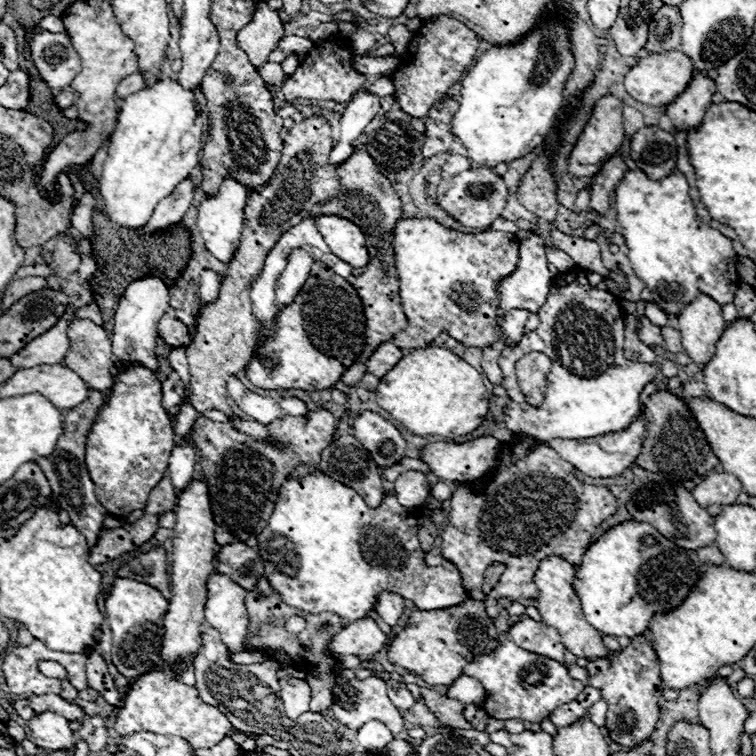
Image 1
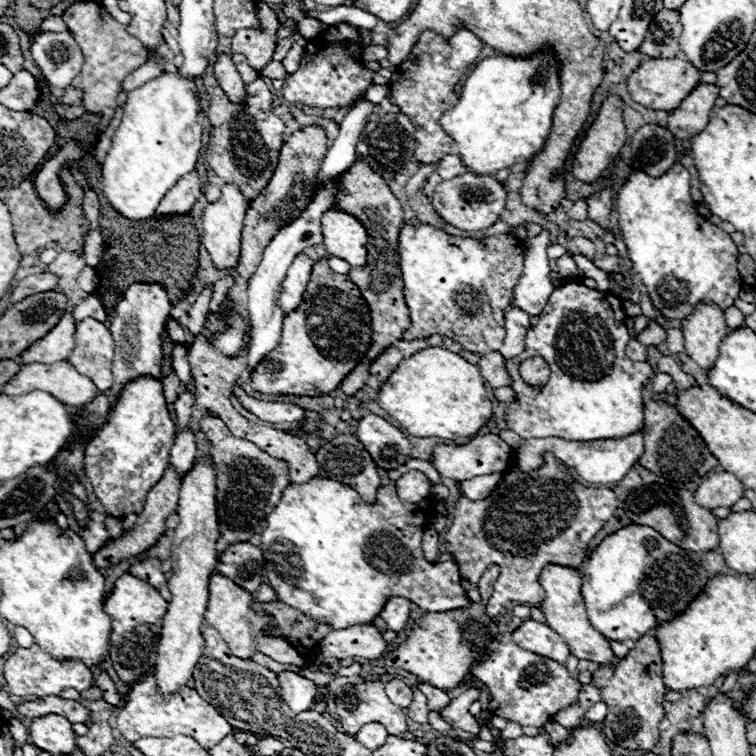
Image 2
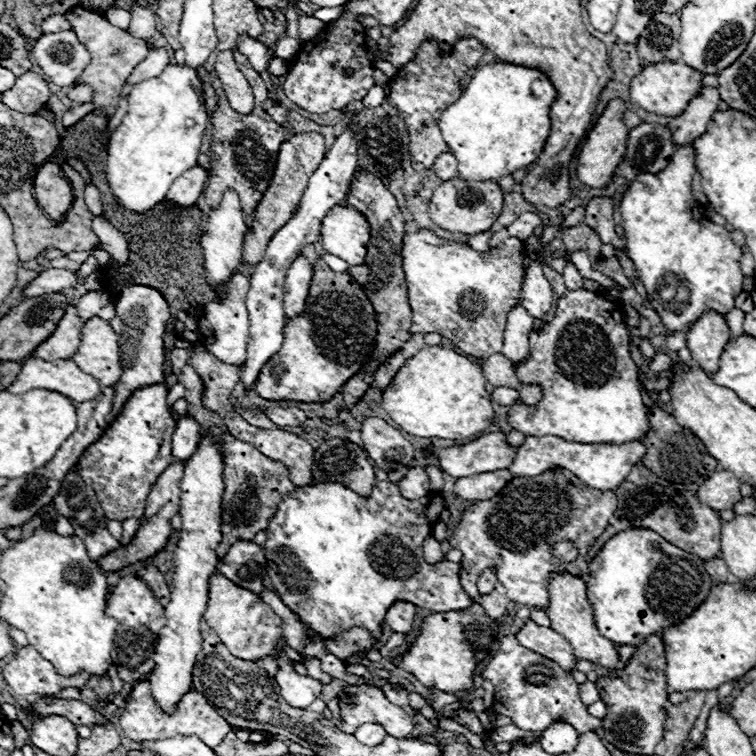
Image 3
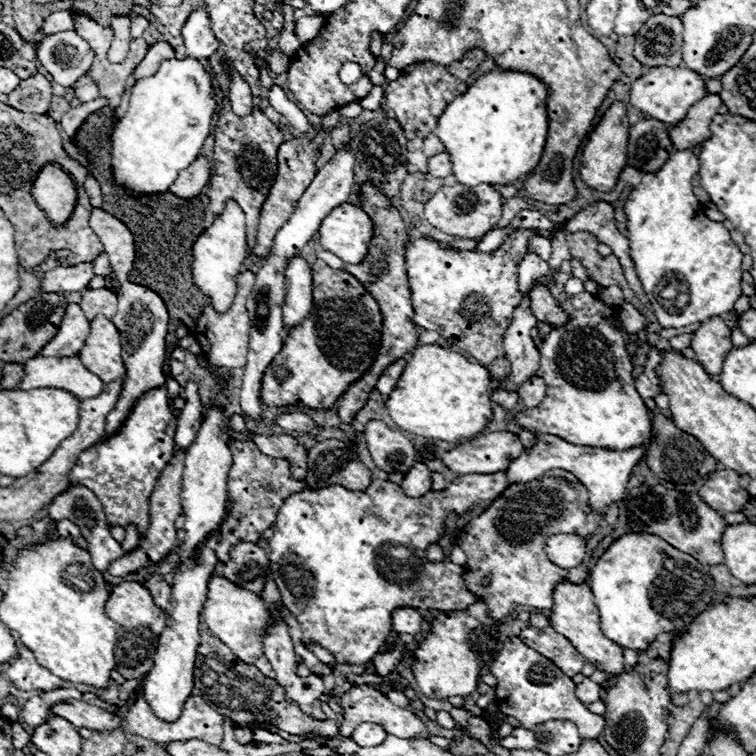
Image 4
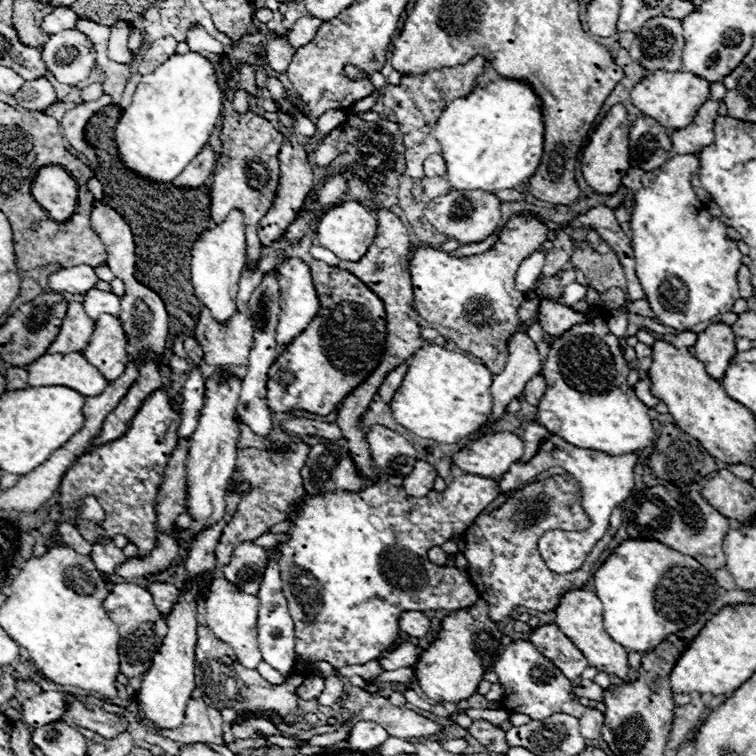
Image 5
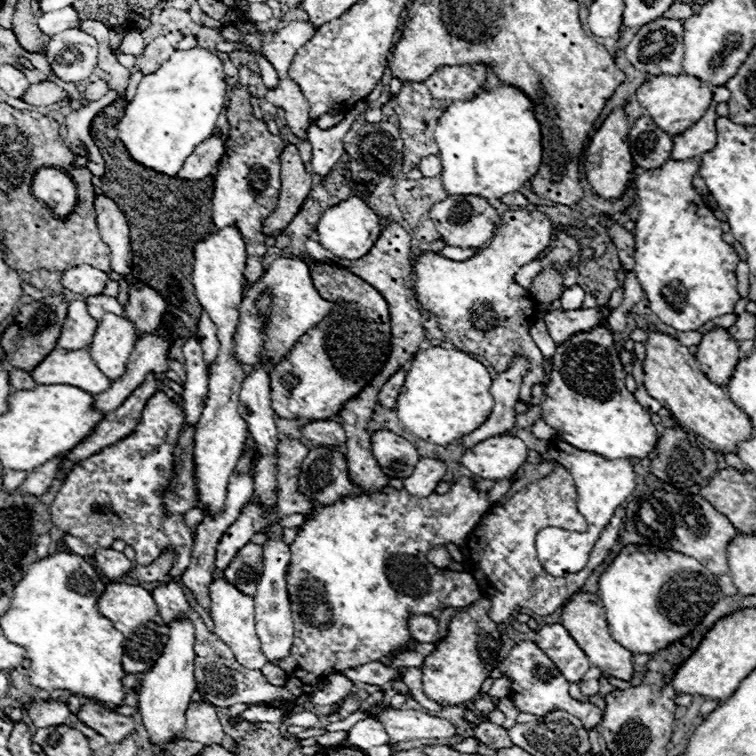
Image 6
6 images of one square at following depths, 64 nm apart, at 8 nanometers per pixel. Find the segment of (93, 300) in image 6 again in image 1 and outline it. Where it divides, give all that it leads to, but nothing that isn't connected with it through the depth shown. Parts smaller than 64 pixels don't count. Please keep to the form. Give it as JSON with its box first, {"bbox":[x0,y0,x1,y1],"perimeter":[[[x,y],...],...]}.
{"bbox":[74,302,102,326],"perimeter":[[[88,302],[86,306],[76,308],[74,318],[80,318],[80,320],[82,320],[82,318],[86,318],[86,320],[92,320],[94,324],[102,326],[102,312],[100,312],[100,308],[98,308],[98,304],[96,304],[96,302]]]}

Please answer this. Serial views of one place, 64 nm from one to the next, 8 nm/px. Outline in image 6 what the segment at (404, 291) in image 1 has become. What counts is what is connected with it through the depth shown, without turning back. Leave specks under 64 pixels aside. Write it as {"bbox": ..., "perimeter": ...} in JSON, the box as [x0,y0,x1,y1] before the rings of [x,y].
{"bbox":[414,210,554,402],"perimeter":[[[510,210],[502,216],[502,222],[496,228],[490,246],[480,250],[474,258],[468,258],[464,262],[452,262],[452,260],[440,256],[438,252],[426,252],[414,262],[414,290],[416,290],[418,302],[422,306],[426,306],[428,310],[436,312],[436,316],[440,320],[440,330],[446,334],[448,340],[452,340],[452,344],[458,350],[468,352],[468,354],[486,356],[488,362],[500,372],[508,370],[508,364],[514,356],[528,358],[530,370],[526,372],[524,384],[520,386],[520,396],[518,396],[520,402],[530,402],[532,386],[542,384],[546,380],[546,366],[544,366],[544,358],[542,358],[540,350],[536,348],[536,344],[530,336],[530,322],[536,314],[536,302],[534,302],[534,298],[530,298],[530,292],[526,288],[516,284],[514,276],[520,266],[528,264],[544,248],[548,248],[548,244],[552,242],[552,234],[554,234],[554,226],[546,214],[542,214],[538,210],[534,210],[534,212]]]}

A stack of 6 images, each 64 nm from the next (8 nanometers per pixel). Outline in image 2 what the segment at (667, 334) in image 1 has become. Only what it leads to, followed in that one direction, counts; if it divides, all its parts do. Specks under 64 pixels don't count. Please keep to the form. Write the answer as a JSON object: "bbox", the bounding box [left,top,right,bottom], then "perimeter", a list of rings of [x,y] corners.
{"bbox":[666,328,684,354],"perimeter":[[[680,328],[666,330],[666,346],[668,346],[668,350],[672,354],[684,352],[684,336],[682,336],[682,330]]]}

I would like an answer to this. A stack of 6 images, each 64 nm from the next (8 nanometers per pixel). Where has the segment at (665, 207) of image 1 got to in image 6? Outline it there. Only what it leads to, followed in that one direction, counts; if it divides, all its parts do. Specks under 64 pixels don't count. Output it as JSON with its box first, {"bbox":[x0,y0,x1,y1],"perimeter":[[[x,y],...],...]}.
{"bbox":[634,160,740,332],"perimeter":[[[668,160],[668,164],[662,164],[660,168],[654,168],[652,172],[644,172],[634,178],[640,200],[640,216],[634,228],[634,272],[638,276],[640,286],[644,288],[646,298],[650,300],[650,308],[658,314],[664,324],[670,324],[680,332],[700,330],[708,320],[732,314],[736,302],[740,300],[734,274],[740,258],[734,248],[722,240],[720,220],[714,218],[714,212],[704,204],[702,196],[692,186],[692,178],[698,174],[698,168],[698,160]]]}

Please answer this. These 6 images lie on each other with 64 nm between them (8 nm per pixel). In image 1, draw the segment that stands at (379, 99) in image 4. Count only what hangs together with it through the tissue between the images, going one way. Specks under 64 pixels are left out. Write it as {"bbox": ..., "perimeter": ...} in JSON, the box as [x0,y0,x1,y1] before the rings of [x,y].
{"bbox":[368,78,394,96],"perimeter":[[[378,78],[378,80],[372,80],[368,82],[368,92],[376,94],[376,96],[392,96],[394,92],[394,86],[392,86],[392,80],[390,78]]]}

